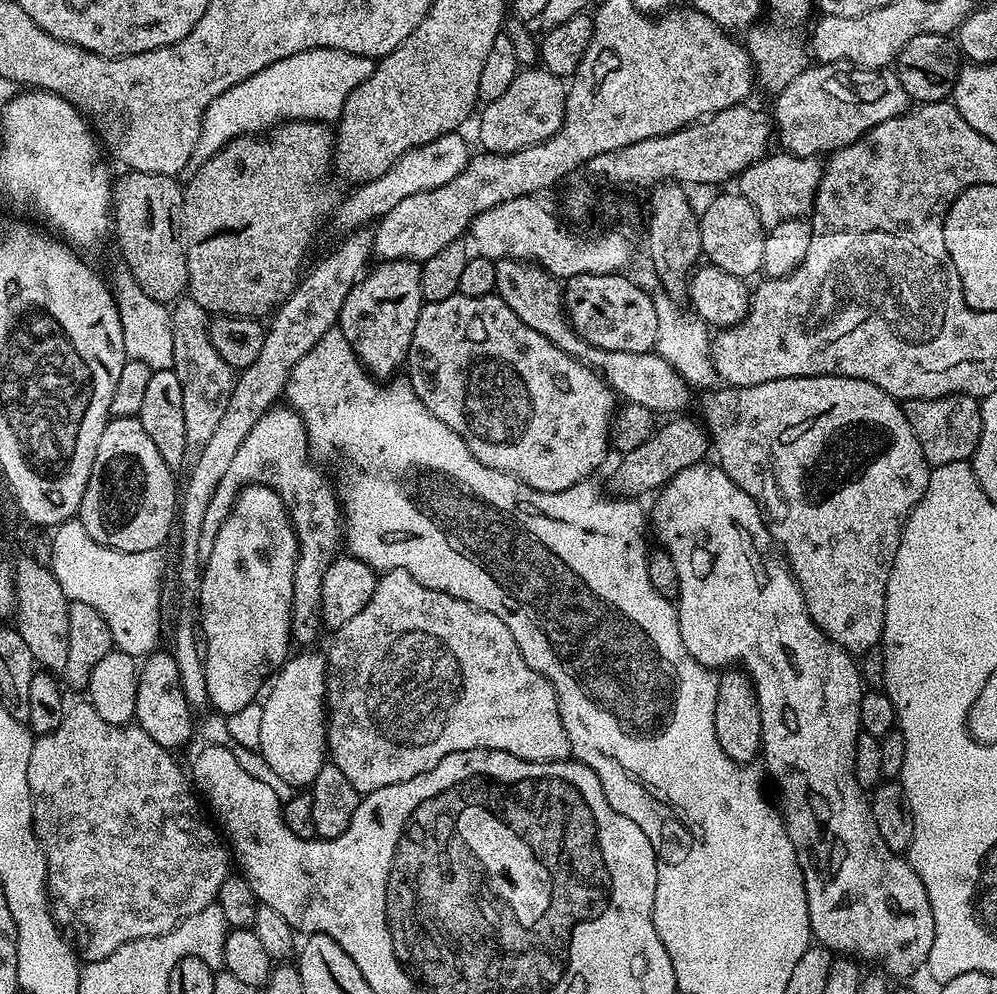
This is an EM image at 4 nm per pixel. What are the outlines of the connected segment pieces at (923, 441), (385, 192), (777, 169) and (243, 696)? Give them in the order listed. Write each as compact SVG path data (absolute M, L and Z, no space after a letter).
M939 396L933 400L905 400L902 404L906 422L922 446L922 454L932 467L968 460L980 441L980 400L974 396Z
M459 131L445 132L444 135L434 138L434 142L412 148L406 154L402 154L402 158L398 158L398 162L394 162L394 166L386 170L386 174L353 187L352 193L345 200L343 197L339 201L330 224L333 224L340 234L356 232L359 228L379 221L380 217L390 210L394 210L394 206L398 206L402 198L410 198L410 194L444 186L446 182L462 174L462 170L469 162L470 151L468 152L468 144L460 135Z
M783 150L769 154L754 162L738 177L738 191L754 206L762 226L767 230L778 226L783 220L798 220L811 213L816 202L816 191L820 185L822 164L815 156L794 156Z
M245 483L243 487L244 489L242 489L241 492L239 489L239 491L235 493L235 500L228 511L228 516L225 518L225 521L222 522L221 528L218 530L217 536L214 538L214 544L213 548L210 550L210 556L203 565L202 575L199 577L199 580L201 580L198 580L198 587L201 590L201 596L198 601L198 624L202 629L203 639L204 636L208 639L208 645L204 644L202 648L206 690L208 691L208 704L220 714L242 710L242 706L252 704L257 697L261 695L266 681L277 671L277 669L279 669L280 665L288 659L290 655L288 644L290 645L290 641L292 640L292 598L294 596L294 578L296 577L296 559L298 558L296 531L294 530L294 526L291 524L291 519L288 516L288 507L285 506L283 498L281 498L274 489L266 487L265 484Z

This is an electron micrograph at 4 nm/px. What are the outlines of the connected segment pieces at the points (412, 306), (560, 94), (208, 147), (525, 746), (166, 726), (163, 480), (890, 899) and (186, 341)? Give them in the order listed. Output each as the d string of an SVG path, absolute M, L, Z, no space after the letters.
M386 260L377 263L372 273L356 281L355 286L346 294L346 302L342 302L338 331L350 342L356 357L361 364L376 378L388 378L401 371L408 359L408 347L414 334L414 326L418 326L418 314L426 303L422 294L421 265L414 260Z
M543 66L535 67L525 67L517 72L514 82L510 82L510 87L506 94L502 94L502 98L489 100L479 109L479 147L483 151L517 152L546 142L562 126L568 97L565 81L550 74Z
M311 48L258 70L258 74L238 82L210 102L198 146L194 146L192 164L205 164L236 136L260 134L286 120L319 121L328 118L324 116L335 117L350 93L370 78L373 67L374 60L370 56L350 54L337 48Z
M395 568L394 570L383 573L383 575L377 579L374 598L370 598L370 602L366 602L366 606L362 606L360 613L354 614L354 618L350 618L350 622L346 622L346 626L335 629L335 631L331 633L331 636L332 645L329 646L328 652L326 651L326 659L328 662L328 687L326 689L326 719L328 721L327 751L330 753L330 760L336 764L339 770L342 770L342 774L346 776L347 781L349 781L356 791L361 794L367 794L374 790L382 790L382 786L394 786L398 782L406 782L410 778L414 778L426 770L434 770L434 766L438 766L438 762L442 762L442 758L446 758L455 752L465 752L466 750L478 750L479 748L502 750L503 752L514 754L523 760L533 760L534 762L550 762L551 760L569 759L570 749L568 747L568 735L562 726L562 714L560 713L554 686L542 674L535 672L526 662L526 658L522 658L522 650L518 650L518 642L514 642L514 634L510 634L510 630L506 630L506 622L502 622L502 618L498 618L494 614L490 614L481 608L475 608L473 604L462 602L450 594L422 586L418 582L418 578L414 578L406 570Z
M157 650L143 657L138 669L135 723L146 730L146 734L150 734L158 746L177 750L191 738L192 732L194 736L194 708L188 704L186 694L183 693L175 658L171 651Z
M118 416L109 419L102 430L102 438L98 442L98 454L94 458L94 466L90 470L90 482L86 482L86 494L82 494L82 502L78 518L94 538L101 549L113 548L119 552L141 552L157 550L160 543L174 532L178 520L178 486L173 469L162 462L162 454L154 446L150 434L146 434L142 422L134 416Z
M701 462L701 463L699 463L699 464L695 464L695 465L694 465L694 466L690 466L690 467L689 467L689 468L687 468L687 469L686 469L686 470L682 470L682 471L681 471L681 472L679 472L679 474L678 474L678 475L677 475L677 476L676 476L676 477L675 477L675 478L674 478L674 479L673 479L673 480L671 480L671 482L670 482L670 483L669 483L669 484L666 484L666 485L664 485L664 487L663 487L663 488L661 488L661 489L659 489L659 492L658 492L658 495L657 495L657 496L656 496L656 497L655 497L655 499L656 499L656 498L657 498L657 500L656 500L656 505L654 505L654 506L653 506L653 508L652 508L652 512L651 512L651 508L650 508L650 528L651 528L651 531L652 531L652 528L653 528L653 530L654 530L654 531L656 531L656 536L657 536L657 538L658 538L658 539L660 539L660 540L661 540L661 542L662 542L662 543L664 543L664 544L661 544L661 545L662 545L662 548L663 548L663 551L665 551L665 552L668 552L668 553L669 553L669 554L670 554L670 558L674 558L674 566L678 566L678 582L679 582L679 583L680 583L680 595L679 595L679 597L678 597L678 611L679 611L679 613L680 613L680 631L681 631L681 632L683 632L683 634L684 634L684 638L685 638L685 641L688 641L688 642L692 642L692 643L689 643L689 644L688 644L688 652L689 652L689 653L690 653L690 655L692 655L692 657L693 657L693 658L694 658L694 659L696 659L696 660L697 660L697 661L698 661L698 663L700 663L700 664L703 664L703 665L704 665L704 667L706 667L706 668L710 668L710 669L713 669L713 670L724 670L724 669L727 669L727 668L728 668L728 667L729 667L729 666L739 666L739 667L740 667L740 668L741 668L741 669L743 669L743 671L745 671L745 672L747 672L747 674L748 674L748 676L749 676L749 678L750 678L750 679L752 679L752 685L753 685L753 686L754 686L754 690L755 690L755 691L756 691L756 697L757 697L757 698L758 698L758 710L759 710L759 711L760 711L760 717L761 717L761 718L762 718L762 738L761 738L761 739L760 739L760 746L761 746L761 749L762 749L762 761L763 761L763 760L764 760L764 764L765 764L765 765L764 765L764 764L763 764L763 767L764 767L764 768L765 768L765 769L766 769L766 772L767 772L767 768L766 768L766 767L768 767L768 772L769 772L769 773L768 773L768 772L767 772L767 775L768 775L768 776L769 776L769 777L770 777L770 780L771 780L771 776L770 776L770 775L772 775L772 780L773 780L773 782L774 782L774 783L776 783L776 788L777 788L777 790L778 790L778 791L780 791L780 800L779 800L779 799L778 799L778 811L779 811L779 813L780 813L780 815L781 815L781 816L783 816L783 818L784 818L784 825L785 825L785 826L786 826L786 830L787 830L787 831L788 831L788 837L789 837L789 838L790 838L790 842L791 842L791 843L792 843L792 845L793 845L793 846L794 846L794 850L795 850L795 851L796 851L796 857L797 857L797 858L798 858L798 862L799 862L799 863L800 863L800 869L801 869L801 870L802 870L802 874L803 874L803 875L804 875L804 889L805 889L805 890L806 890L806 902L807 902L807 903L808 903L808 927L809 927L809 929L810 929L810 932L811 932L811 935L812 935L812 936L813 936L813 937L814 937L814 940L815 940L815 943L816 943L816 944L817 944L817 945L820 945L820 946L823 946L823 947L825 947L825 948L827 948L827 949L828 949L828 951L829 951L829 952L831 952L831 953L833 953L833 954L843 954L843 955L845 955L845 956L847 956L847 957L853 957L853 958L855 958L855 959L856 959L856 960L857 960L857 961L860 961L860 962L864 962L864 960L873 960L873 962L874 962L874 963L876 963L876 964L873 964L873 965L876 965L876 966L879 966L879 967L880 967L880 968L881 968L881 969L883 969L883 971L884 971L884 972L885 972L885 973L887 973L887 975L888 975L888 976L889 976L889 977L892 977L892 978L895 978L895 976L908 976L908 975L910 975L910 974L911 974L911 972L912 972L912 971L914 971L914 970L915 970L915 968L916 968L916 967L918 967L918 966L919 966L919 964L920 964L920 967L921 967L921 965L923 965L923 964L924 964L924 963L925 963L925 961L927 961L927 958L928 958L928 955L929 955L929 954L930 954L930 946L934 946L934 910L932 910L932 909L931 909L931 908L930 908L930 898L929 898L929 897L928 897L928 896L926 896L926 886L922 886L922 878L918 878L918 874L917 874L917 873L916 873L916 871L915 871L915 870L914 870L914 869L912 869L912 866L911 866L911 864L909 864L909 863L908 863L908 861L907 861L907 859L905 859L905 857L904 857L904 856L903 856L903 855L900 855L900 854L897 854L897 853L895 853L895 852L892 852L892 851L891 851L891 850L890 850L890 846L886 846L886 842L882 842L882 834L878 834L878 822L874 822L874 814L873 814L873 813L872 813L872 806L871 806L871 803L870 803L870 800L869 800L869 797L868 797L868 796L867 796L867 795L866 795L866 792L865 792L865 789L863 789L863 788L860 788L860 787L859 787L859 786L858 786L858 778L857 778L857 777L856 777L856 775L855 775L855 774L854 774L854 750L855 750L855 749L856 749L856 743L857 743L857 742L858 742L858 738L859 738L859 737L860 737L860 733L861 733L861 731L860 731L860 697L861 697L861 695L862 695L862 679L861 679L861 669L860 669L860 668L859 668L859 667L858 667L858 664L857 664L857 661L856 661L856 660L855 660L855 659L854 659L854 656L853 656L853 653L850 653L850 652L847 652L847 650L845 650L845 648L843 648L843 647L842 647L842 646L838 646L838 645L837 645L837 644L835 644L835 643L834 643L834 642L833 642L833 641L832 641L832 640L831 640L831 638L829 638L829 636L827 636L827 634L826 634L826 633L824 633L824 632L823 632L823 630L822 630L822 629L820 629L820 627L818 627L818 625L816 625L816 623L814 623L814 621L812 621L812 619L811 619L811 618L810 618L810 614L809 614L809 613L808 613L808 607L807 607L807 606L806 606L806 602L805 602L805 601L804 601L804 599L803 599L803 598L802 598L802 590L801 590L801 589L800 589L800 587L799 587L799 586L798 586L798 582L797 582L797 581L796 581L796 580L795 580L795 578L793 578L793 577L792 577L792 570L791 570L791 568L789 568L789 566L788 566L788 561L787 561L787 560L785 560L785 559L784 559L784 557L783 557L783 555L782 555L782 553L781 553L781 551L780 551L780 549L779 549L779 547L778 547L778 545L777 545L777 543L776 543L776 541L775 541L775 540L773 540L773 539L772 539L772 535L770 535L770 534L769 534L769 533L768 533L768 525L767 525L767 523L766 523L766 521L765 521L765 519L764 519L764 513L763 513L763 512L761 512L761 510L760 510L760 508L759 508L759 506L758 506L758 505L757 505L757 504L755 504L755 502L754 502L754 501L752 501L752 499L751 499L751 498L750 498L750 494L746 494L746 493L745 493L745 492L743 492L743 491L742 491L742 489L740 489L740 487L739 487L739 486L737 486L737 484L736 484L736 483L735 483L735 482L734 482L734 481L732 481L732 480L731 480L731 478L730 478L730 477L729 477L729 476L727 476L727 475L726 475L726 473L725 473L725 472L724 472L724 471L723 471L723 470L722 470L722 469L720 469L720 467L719 467L719 466L717 466L717 465L716 465L716 464L715 464L715 463L712 463L712 464L708 464L708 463L709 463L709 462Z
M189 299L186 306L176 304L171 307L172 369L178 374L182 387L182 408L185 415L186 438L190 448L201 448L208 444L210 437L218 428L229 396L236 381L234 370L214 349L210 342L208 326L209 313Z

